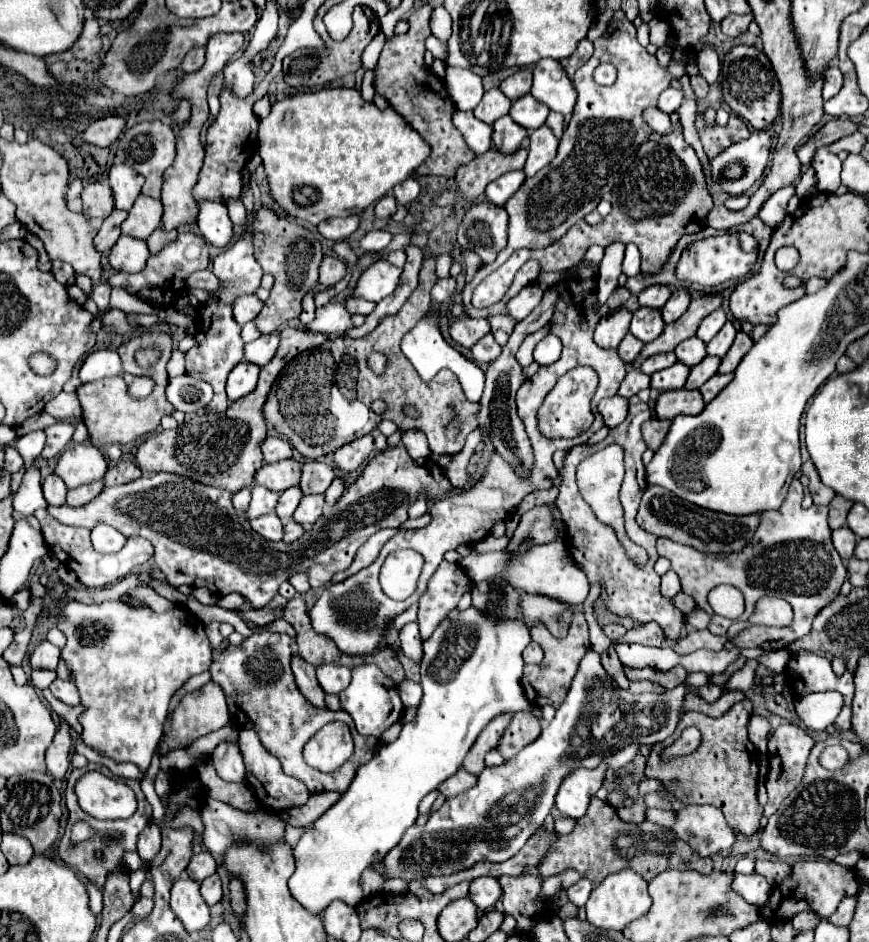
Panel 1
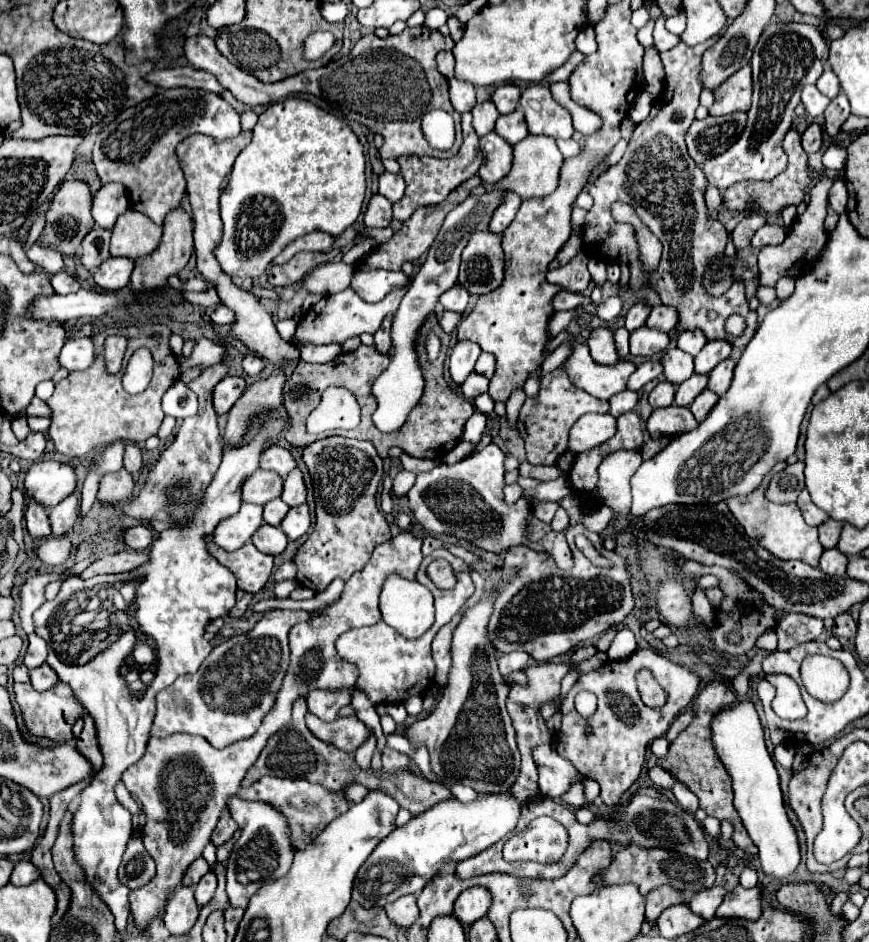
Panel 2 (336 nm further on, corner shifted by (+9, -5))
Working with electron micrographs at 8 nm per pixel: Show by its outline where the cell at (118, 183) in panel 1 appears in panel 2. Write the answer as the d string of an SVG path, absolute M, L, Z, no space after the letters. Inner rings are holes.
M110 182L102 184L92 202L92 218L100 228L110 230L116 224L116 218L130 208L126 188L122 184Z

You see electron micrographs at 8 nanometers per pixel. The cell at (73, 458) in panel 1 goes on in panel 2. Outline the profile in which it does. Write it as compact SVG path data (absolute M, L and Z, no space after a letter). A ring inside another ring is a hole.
M54 460L34 462L24 480L26 494L46 506L54 508L66 496L70 496L76 488L76 474L68 464L60 464Z

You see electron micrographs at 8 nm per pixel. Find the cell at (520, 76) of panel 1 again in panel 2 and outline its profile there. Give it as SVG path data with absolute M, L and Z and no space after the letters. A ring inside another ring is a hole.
M506 84L496 88L496 92L492 94L492 102L496 104L500 114L510 114L518 108L520 102L520 88L514 84Z

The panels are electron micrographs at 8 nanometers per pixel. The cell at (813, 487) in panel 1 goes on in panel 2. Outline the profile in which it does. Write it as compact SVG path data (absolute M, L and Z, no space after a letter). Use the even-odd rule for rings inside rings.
M804 488L804 490L800 492L800 496L798 496L798 506L800 506L800 510L802 510L804 520L806 520L810 526L820 526L822 522L828 520L828 514L822 512L822 510L810 500L810 494L808 494L806 488Z

